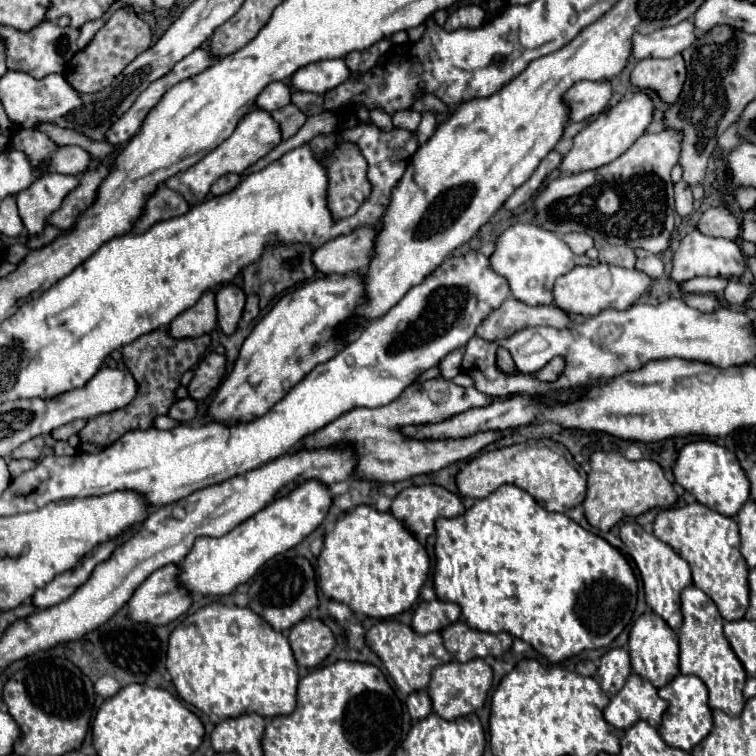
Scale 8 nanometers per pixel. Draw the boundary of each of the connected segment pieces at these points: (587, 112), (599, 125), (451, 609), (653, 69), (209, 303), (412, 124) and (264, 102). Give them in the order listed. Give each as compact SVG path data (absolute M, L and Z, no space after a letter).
M578 82L574 84L564 100L570 104L572 122L582 122L598 116L612 98L610 82Z
M636 92L632 96L626 96L620 104L614 108L604 110L596 120L592 120L578 136L574 138L574 146L564 156L560 164L562 174L578 174L586 170L596 170L604 164L610 164L616 160L622 152L626 152L646 130L646 126L652 120L652 100L644 92Z
M422 600L414 610L412 628L420 634L440 632L442 628L456 622L458 618L460 618L460 608L456 604L442 600L432 600L432 602Z
M676 54L668 60L662 58L644 58L634 64L630 74L630 84L640 90L654 90L662 102L674 104L680 88L686 80L686 66L682 54Z
M204 292L204 296L186 312L176 316L170 324L170 332L176 338L202 336L212 332L216 326L216 300L214 292Z
M398 110L392 116L392 120L394 120L394 124L400 124L400 128L416 130L418 124L420 124L420 112L416 112L416 110Z
M272 82L272 84L268 84L262 90L262 94L256 100L256 106L262 108L262 110L274 112L276 108L282 108L282 106L290 104L290 98L292 98L292 92L290 92L288 84L284 84L284 82Z

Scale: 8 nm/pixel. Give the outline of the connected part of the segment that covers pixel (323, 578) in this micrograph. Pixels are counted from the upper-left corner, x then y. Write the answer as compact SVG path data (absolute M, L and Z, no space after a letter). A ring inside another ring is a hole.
M356 506L336 520L336 526L324 538L324 548L318 556L318 578L322 594L330 600L346 604L352 612L370 618L390 618L408 610L420 594L420 588L428 576L430 558L424 546L400 524L390 512L378 512L372 506Z

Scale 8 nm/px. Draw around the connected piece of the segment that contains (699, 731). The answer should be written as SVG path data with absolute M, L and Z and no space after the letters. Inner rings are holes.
M678 674L670 684L658 690L658 696L668 702L668 710L664 712L662 724L658 726L662 740L672 748L690 752L712 730L712 710L708 706L708 688L698 676Z

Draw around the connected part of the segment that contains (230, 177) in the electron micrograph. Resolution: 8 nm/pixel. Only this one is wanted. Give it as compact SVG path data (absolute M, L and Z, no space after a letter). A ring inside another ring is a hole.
M226 174L226 176L220 176L220 178L212 184L210 194L212 194L212 196L226 194L226 192L234 190L234 188L238 186L238 182L240 182L240 176L238 176L238 174Z

